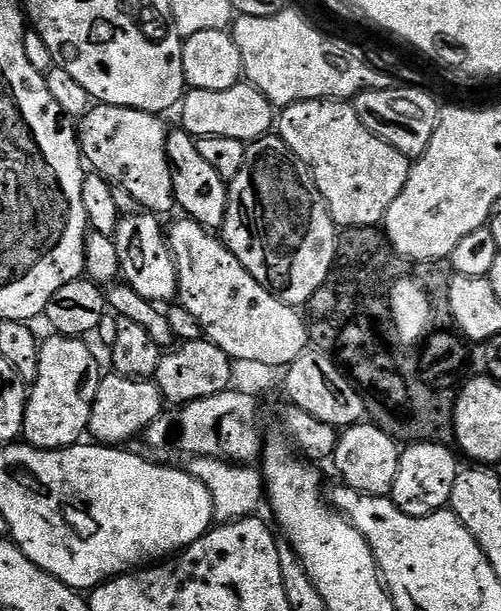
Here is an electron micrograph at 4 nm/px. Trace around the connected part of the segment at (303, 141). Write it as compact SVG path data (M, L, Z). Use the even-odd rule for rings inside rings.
M327 99L324 101L298 101L295 105L287 105L277 114L276 133L277 136L281 137L284 144L310 168L312 179L316 183L316 187L320 191L320 195L328 207L330 218L334 220L335 226L345 227L347 229L359 229L365 225L371 227L377 226L379 222L385 218L388 207L392 207L396 195L400 195L400 191L404 191L404 187L408 183L408 175L410 174L410 167L412 164L411 158L405 157L400 151L396 151L396 147L388 147L388 143L384 143L384 139L372 135L372 131L368 131L368 127L364 127L364 123L360 123L354 106L349 100Z

